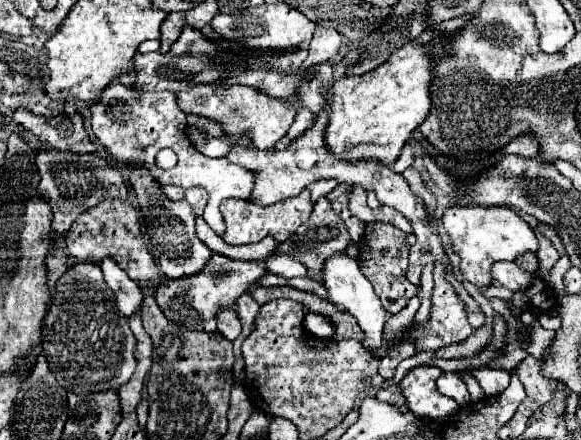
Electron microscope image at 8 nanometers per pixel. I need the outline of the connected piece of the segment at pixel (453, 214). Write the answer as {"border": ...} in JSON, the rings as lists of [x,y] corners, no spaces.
{"border":[[[451,207],[443,217],[443,225],[453,241],[455,251],[461,257],[461,273],[473,285],[477,287],[493,285],[493,277],[489,275],[491,265],[495,261],[515,261],[517,257],[519,261],[515,263],[533,275],[533,283],[541,283],[539,277],[535,275],[537,255],[521,257],[525,253],[537,253],[539,243],[535,231],[515,211],[505,207]]]}

